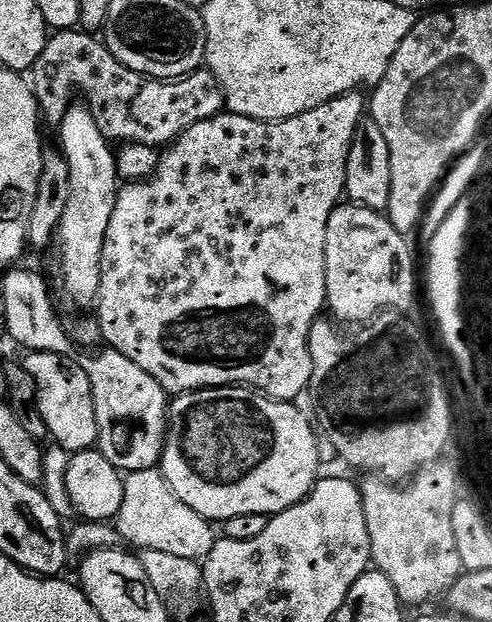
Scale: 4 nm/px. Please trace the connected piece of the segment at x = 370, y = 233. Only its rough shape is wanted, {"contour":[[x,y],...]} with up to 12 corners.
{"contour":[[344,201],[325,232],[326,309],[366,324],[415,298],[386,213]]}

